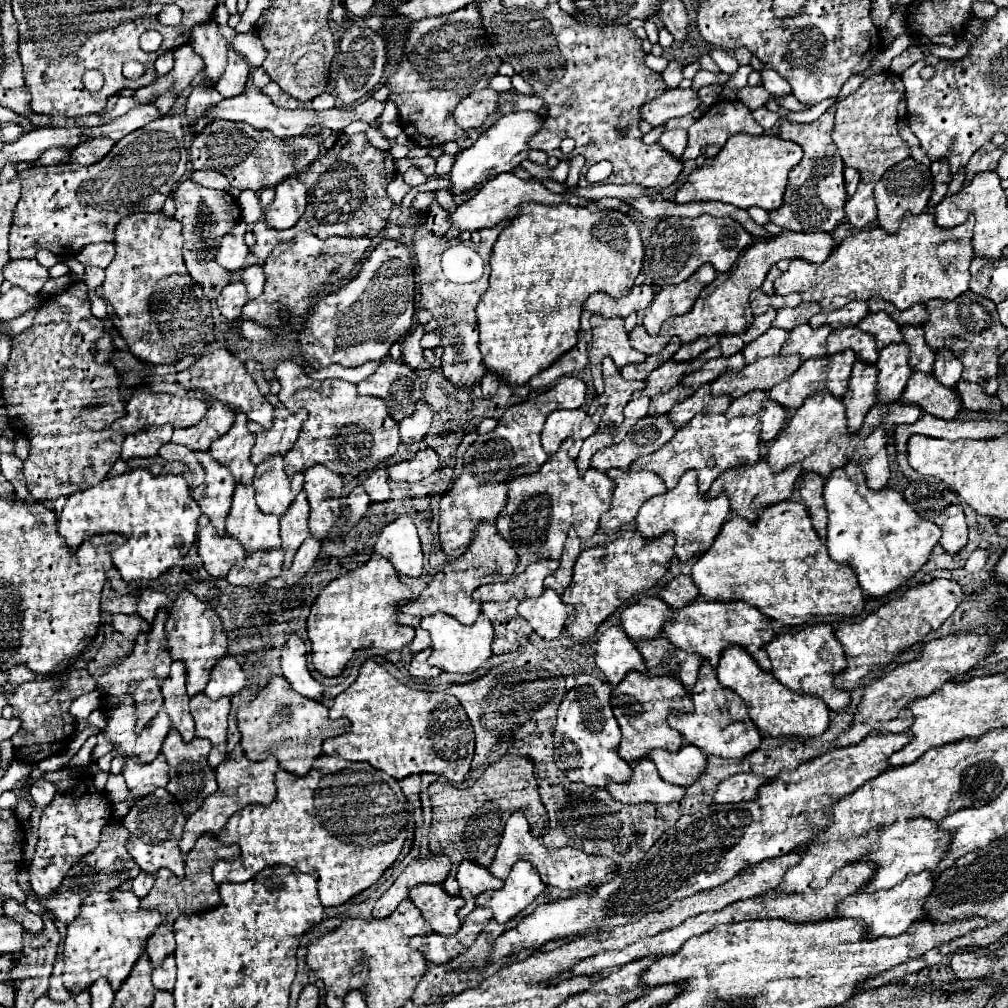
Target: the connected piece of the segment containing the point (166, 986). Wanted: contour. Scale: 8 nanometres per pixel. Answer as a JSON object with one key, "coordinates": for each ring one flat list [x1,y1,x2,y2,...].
{"coordinates":[[170,954,162,962,162,966,156,966,152,970,152,982,154,982,156,990,168,990,168,992,172,992,174,980,176,980,176,964,174,964,174,956]]}

